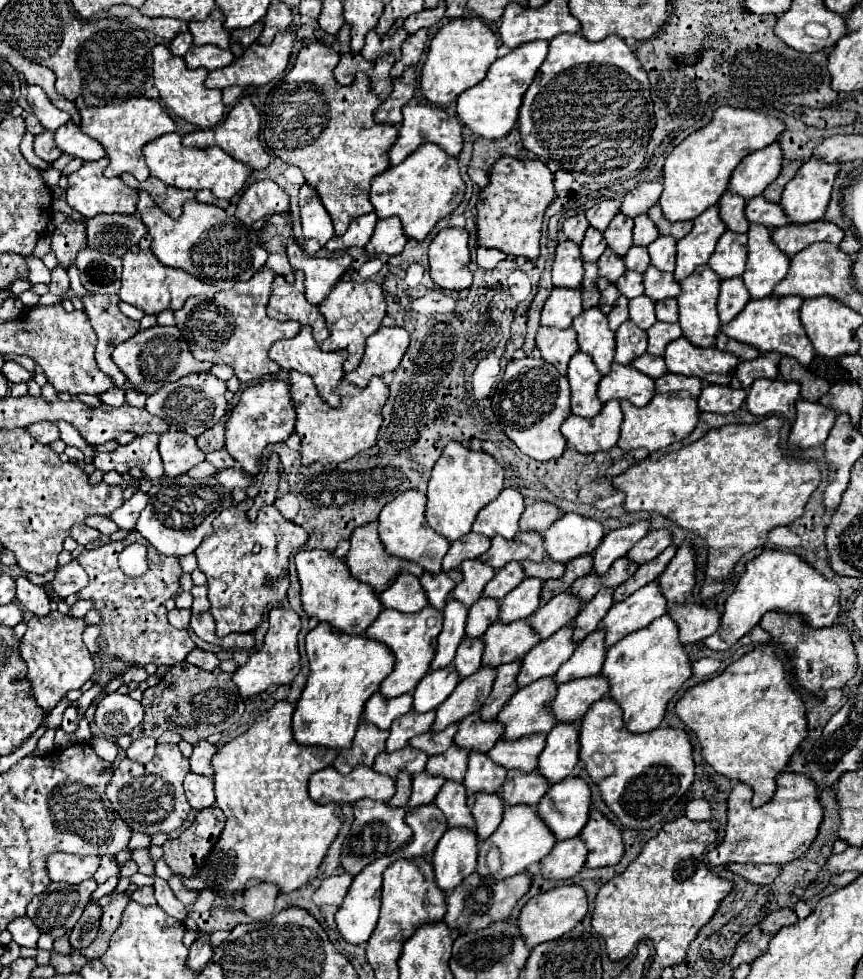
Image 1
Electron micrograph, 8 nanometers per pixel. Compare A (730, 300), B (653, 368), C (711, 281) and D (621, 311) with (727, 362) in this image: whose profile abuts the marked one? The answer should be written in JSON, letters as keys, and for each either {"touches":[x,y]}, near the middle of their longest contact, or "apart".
{"A":"apart","B":{"touches":[665,363]},"C":{"touches":[696,345]},"D":"apart"}

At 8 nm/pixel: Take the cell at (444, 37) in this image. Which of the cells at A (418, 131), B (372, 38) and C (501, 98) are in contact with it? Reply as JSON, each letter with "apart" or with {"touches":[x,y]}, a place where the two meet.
{"A":{"touches":[436,105]},"B":"apart","C":{"touches":[478,81]}}

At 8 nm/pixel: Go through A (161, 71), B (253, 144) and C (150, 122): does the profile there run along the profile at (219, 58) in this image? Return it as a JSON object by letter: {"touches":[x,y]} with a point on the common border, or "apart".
{"A":{"touches":[193,68]},"B":"apart","C":"apart"}

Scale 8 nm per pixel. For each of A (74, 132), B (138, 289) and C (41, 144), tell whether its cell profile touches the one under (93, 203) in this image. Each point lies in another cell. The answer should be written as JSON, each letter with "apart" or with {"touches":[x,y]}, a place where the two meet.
{"A":{"touches":[94,160]},"B":"apart","C":"apart"}

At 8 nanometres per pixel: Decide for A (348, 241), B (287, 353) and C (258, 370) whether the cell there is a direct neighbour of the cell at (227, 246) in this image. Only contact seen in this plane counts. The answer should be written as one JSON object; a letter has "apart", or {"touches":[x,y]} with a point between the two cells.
{"A":"apart","B":"apart","C":{"touches":[242,281]}}

